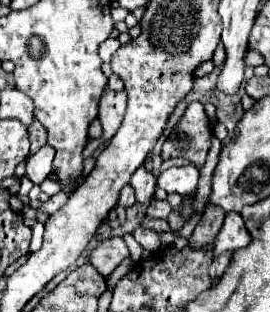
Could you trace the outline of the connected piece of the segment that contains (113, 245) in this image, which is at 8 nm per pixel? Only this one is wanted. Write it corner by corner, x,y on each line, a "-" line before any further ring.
111,237
101,241
89,257
89,263
103,275
107,277
123,259
129,257
129,249
125,245
123,237

